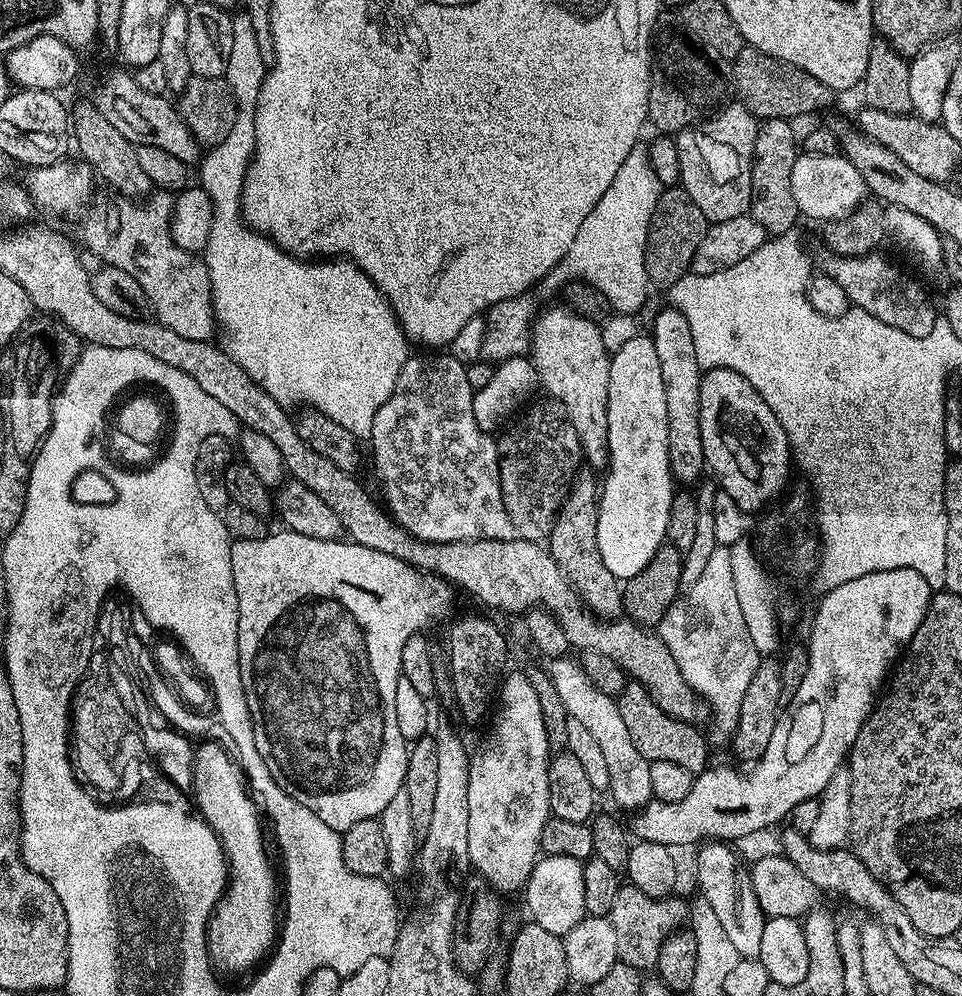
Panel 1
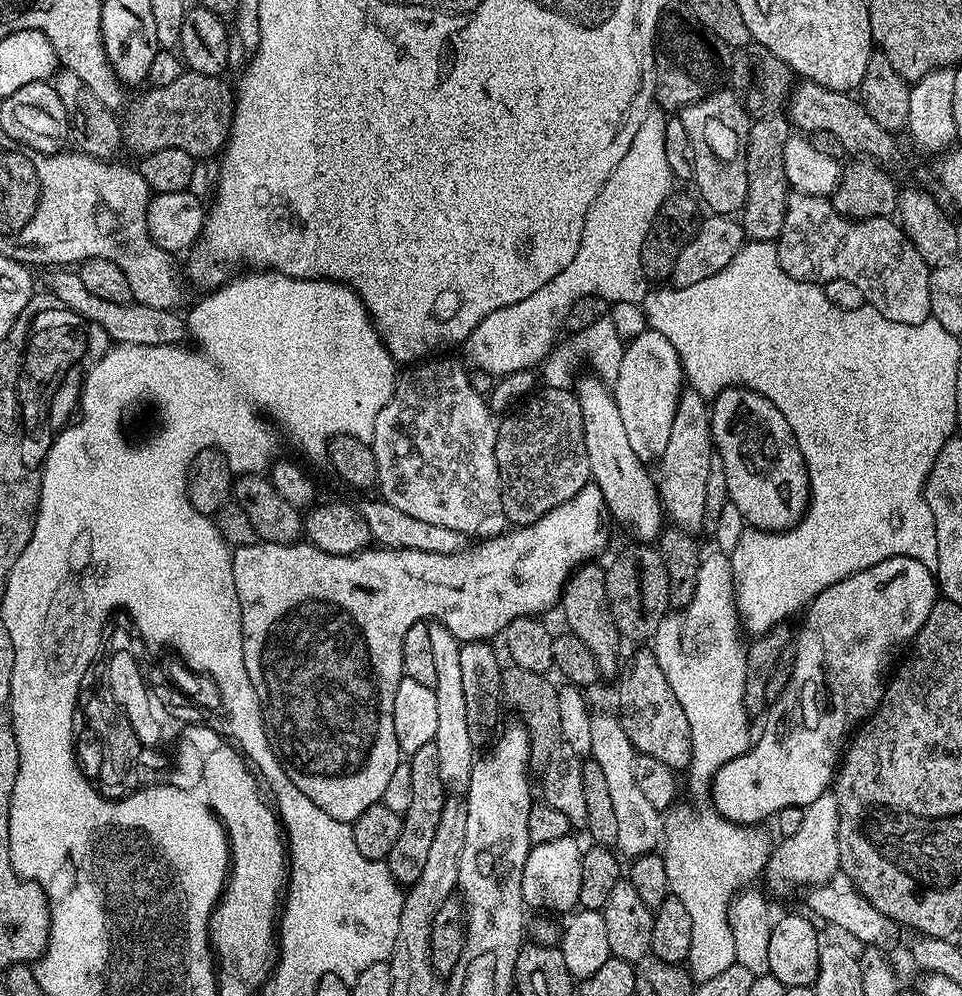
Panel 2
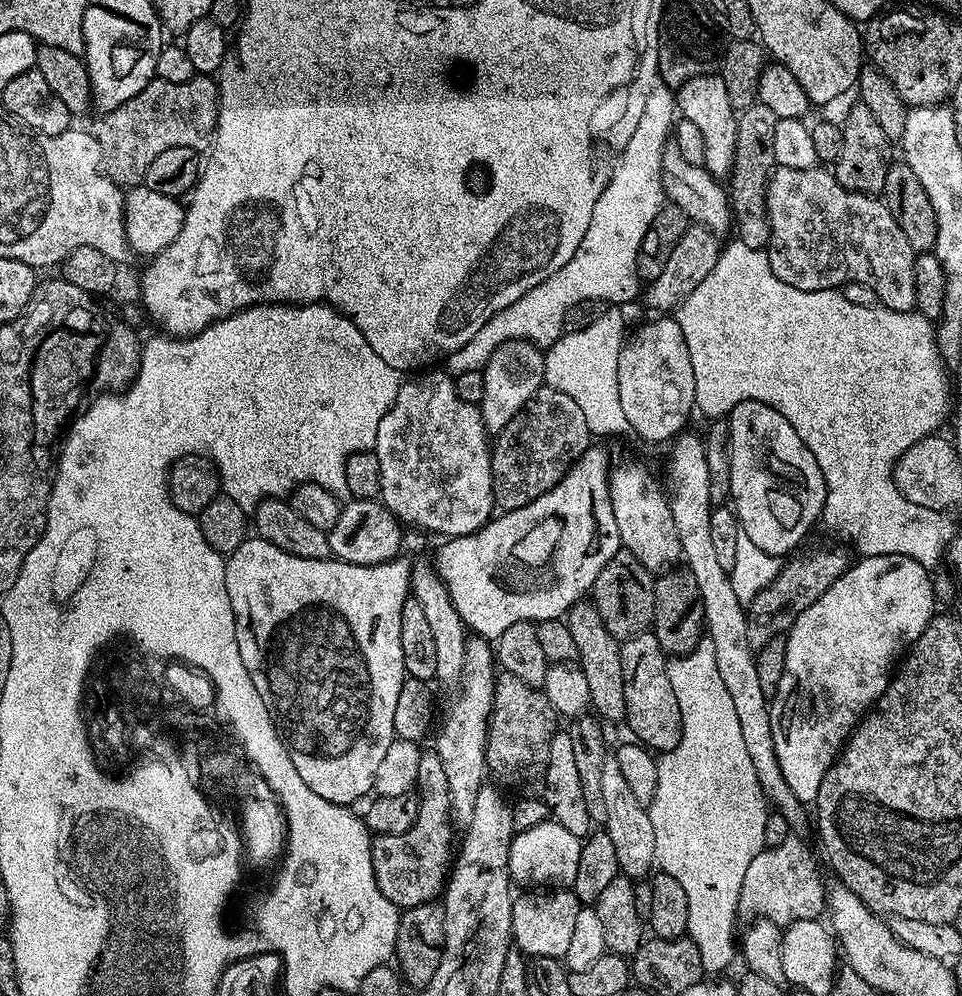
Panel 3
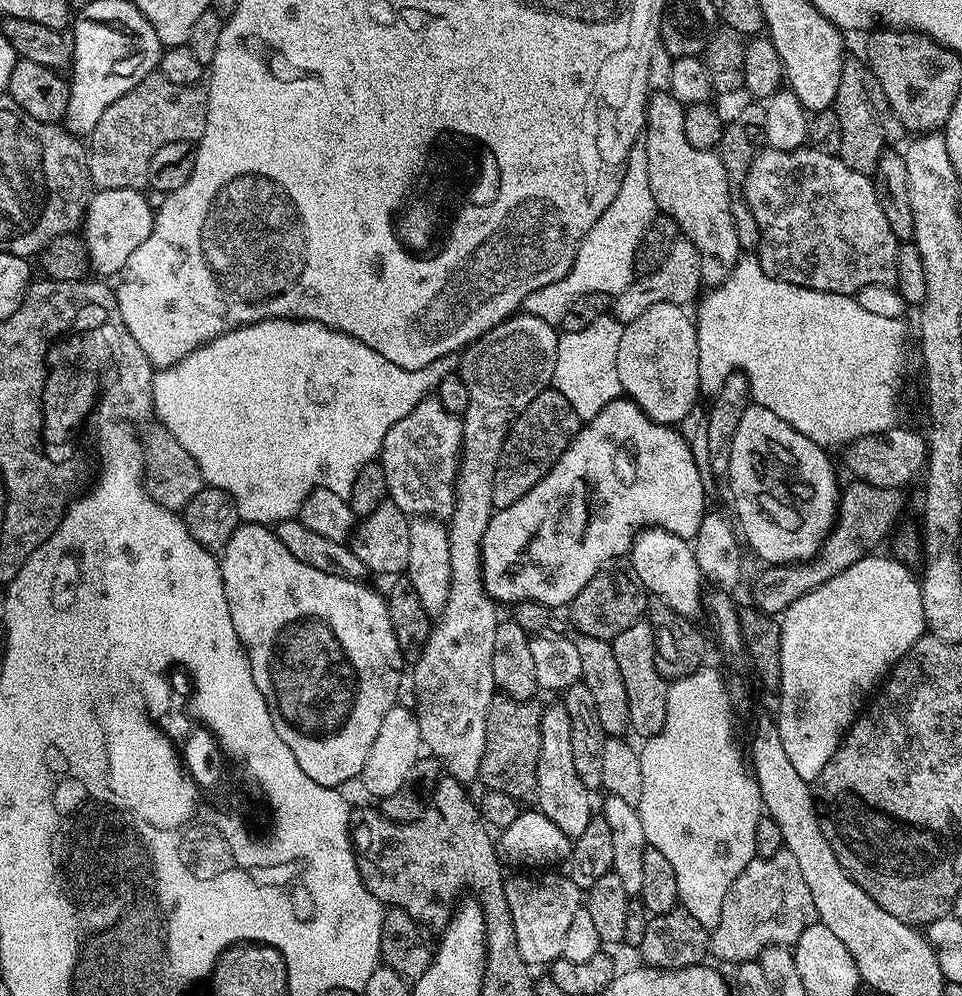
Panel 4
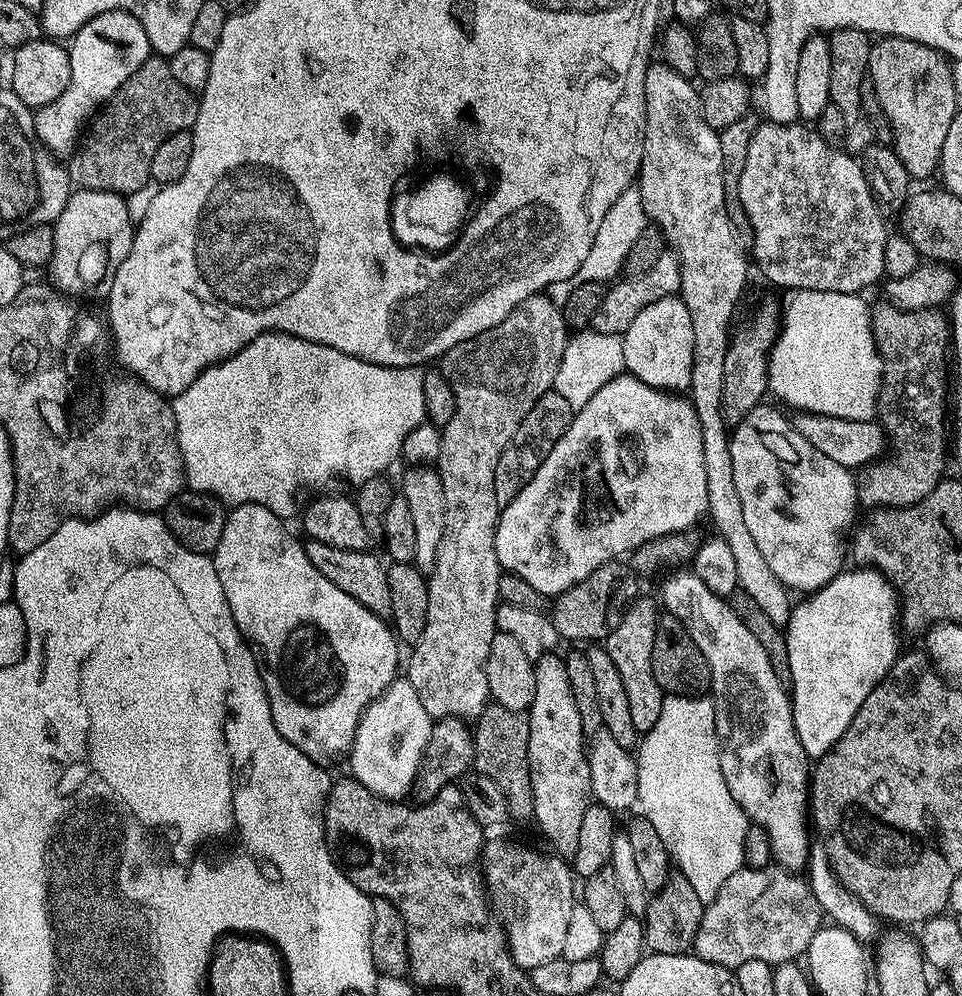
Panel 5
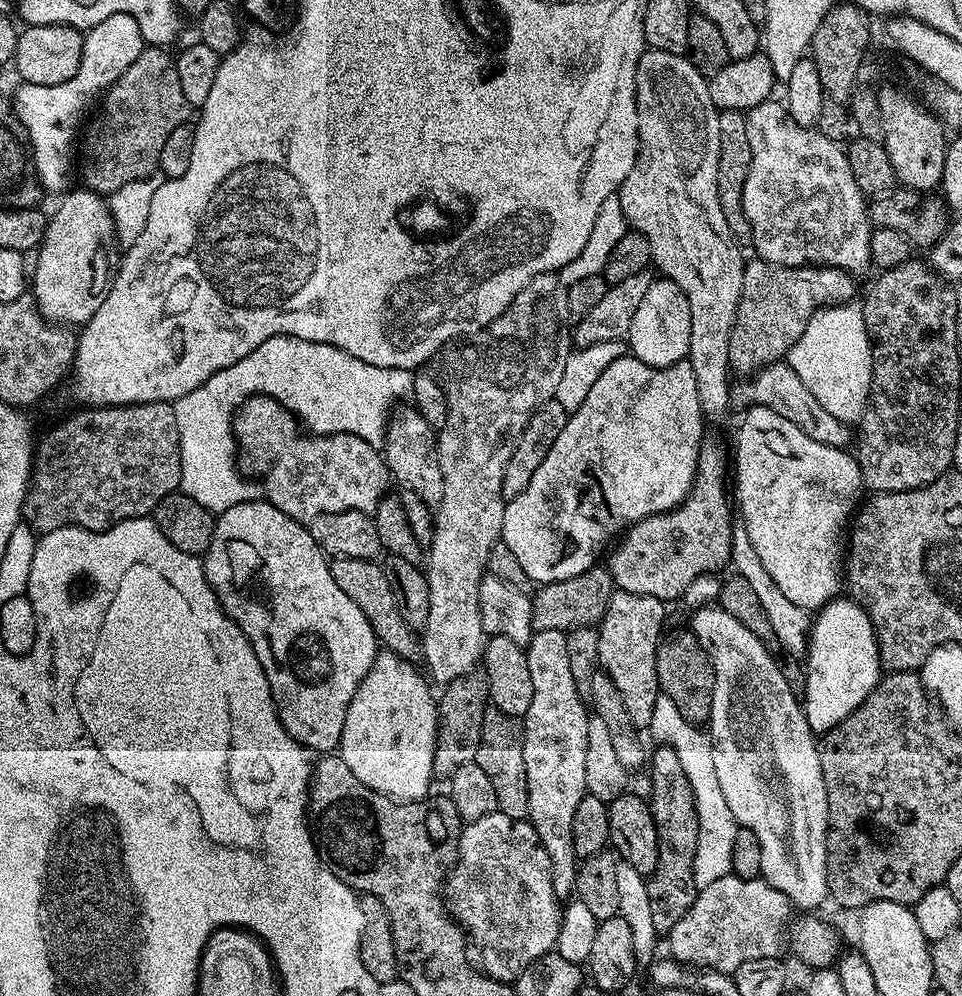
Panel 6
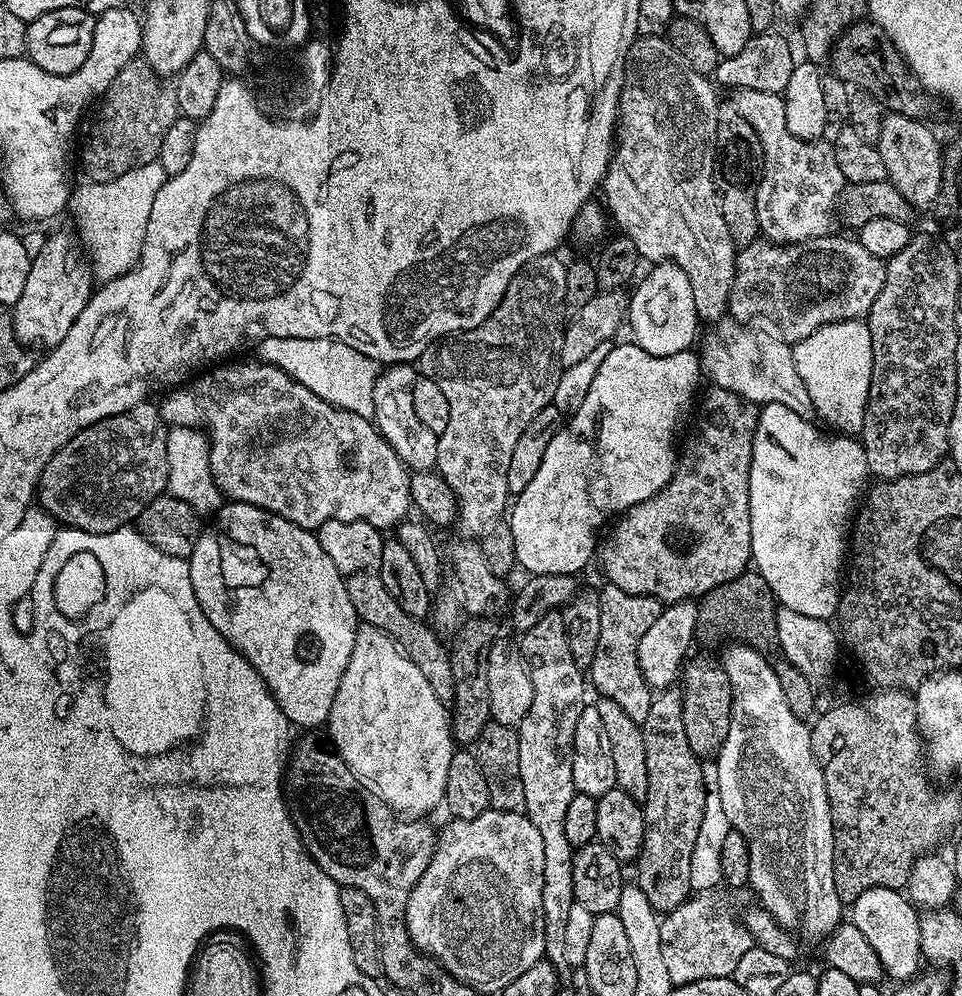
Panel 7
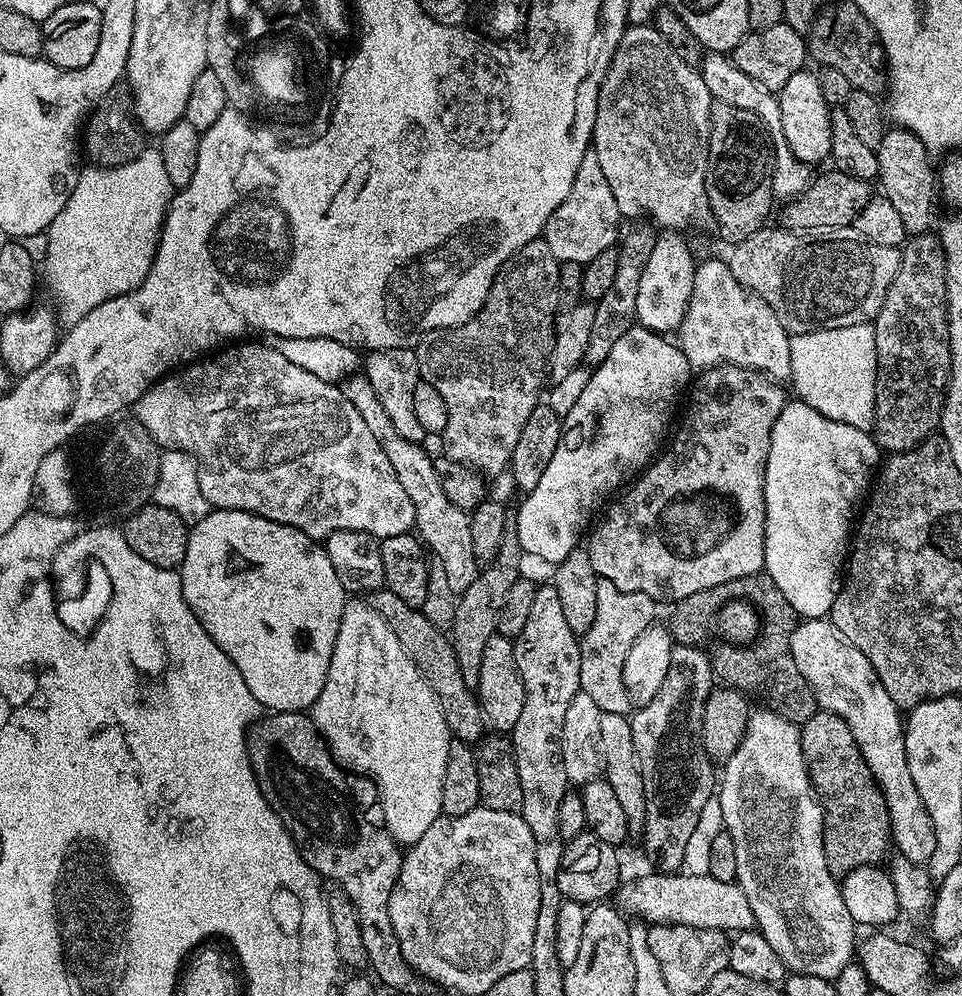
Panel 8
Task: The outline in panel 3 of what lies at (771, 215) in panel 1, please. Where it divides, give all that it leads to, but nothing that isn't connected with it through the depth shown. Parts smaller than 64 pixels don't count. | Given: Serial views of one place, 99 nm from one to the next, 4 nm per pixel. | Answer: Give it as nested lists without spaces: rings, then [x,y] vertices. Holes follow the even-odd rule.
[[[759,102],[739,113],[738,142],[734,146],[734,162],[730,173],[730,203],[734,221],[735,239],[741,240],[745,248],[767,249],[772,235],[766,210],[766,190],[773,168],[777,167],[774,158],[774,126],[777,118],[770,106]]]

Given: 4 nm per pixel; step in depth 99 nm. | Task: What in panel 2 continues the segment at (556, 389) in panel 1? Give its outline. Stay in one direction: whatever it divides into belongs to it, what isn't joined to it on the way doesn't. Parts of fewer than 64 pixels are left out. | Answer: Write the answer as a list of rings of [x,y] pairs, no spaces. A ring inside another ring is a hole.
[[[589,374],[580,382],[575,383],[574,391],[576,400],[580,403],[582,418],[584,419],[584,437],[586,438],[586,452],[592,471],[591,479],[602,490],[602,498],[606,502],[611,519],[618,520],[625,524],[640,542],[652,542],[659,537],[666,524],[666,513],[660,502],[660,493],[658,491],[657,481],[647,472],[645,461],[634,454],[630,447],[630,437],[626,435],[626,426],[622,426],[622,414],[618,414],[616,397],[610,391],[609,385],[600,378],[599,375]]]

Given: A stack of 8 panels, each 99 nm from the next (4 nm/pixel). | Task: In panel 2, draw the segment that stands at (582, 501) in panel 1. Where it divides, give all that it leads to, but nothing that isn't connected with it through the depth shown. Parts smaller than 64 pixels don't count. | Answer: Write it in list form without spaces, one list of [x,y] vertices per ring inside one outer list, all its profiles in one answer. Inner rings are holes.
[[[585,562],[581,564],[569,576],[568,583],[564,585],[564,594],[560,597],[558,604],[561,609],[564,607],[564,620],[568,623],[567,631],[571,635],[582,638],[582,642],[586,642],[586,650],[590,650],[590,654],[594,654],[594,662],[598,666],[601,677],[608,678],[608,676],[615,677],[622,667],[622,656],[620,660],[622,637],[618,626],[614,622],[614,614],[610,610],[604,574],[605,569],[603,567],[599,568],[596,562]]]

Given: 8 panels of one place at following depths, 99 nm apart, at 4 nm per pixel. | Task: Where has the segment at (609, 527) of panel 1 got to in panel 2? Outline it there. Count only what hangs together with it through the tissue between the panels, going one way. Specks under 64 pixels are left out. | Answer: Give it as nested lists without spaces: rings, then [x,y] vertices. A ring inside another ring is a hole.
[[[655,330],[643,331],[632,341],[627,341],[614,381],[614,395],[618,414],[622,414],[622,426],[626,426],[626,435],[630,437],[630,447],[633,448],[634,454],[638,454],[642,461],[656,462],[666,450],[666,442],[670,438],[670,426],[674,423],[674,412],[686,380],[686,369],[680,365],[680,353],[674,350],[674,346],[664,335]]]

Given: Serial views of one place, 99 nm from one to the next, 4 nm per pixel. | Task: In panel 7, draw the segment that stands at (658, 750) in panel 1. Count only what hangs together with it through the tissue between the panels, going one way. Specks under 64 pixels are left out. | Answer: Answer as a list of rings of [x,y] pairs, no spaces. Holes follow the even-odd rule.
[[[605,583],[603,587],[598,592],[602,631],[598,633],[598,650],[594,650],[590,684],[600,691],[603,699],[622,706],[632,721],[643,726],[646,714],[650,714],[654,690],[646,678],[642,678],[642,670],[638,666],[638,642],[642,642],[642,634],[654,626],[654,618],[658,618],[662,604],[653,596],[630,594],[626,590],[618,590],[618,586],[613,584]]]

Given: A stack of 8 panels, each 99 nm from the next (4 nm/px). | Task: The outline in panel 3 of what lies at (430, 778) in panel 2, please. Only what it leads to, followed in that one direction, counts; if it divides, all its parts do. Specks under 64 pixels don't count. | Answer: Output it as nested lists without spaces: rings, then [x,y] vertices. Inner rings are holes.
[[[437,767],[434,774],[436,784],[430,785],[424,796],[419,797],[420,809],[414,826],[406,834],[376,836],[372,841],[372,865],[378,890],[401,910],[433,903],[443,893],[450,875],[450,861],[454,856],[450,786],[446,786],[446,770]]]

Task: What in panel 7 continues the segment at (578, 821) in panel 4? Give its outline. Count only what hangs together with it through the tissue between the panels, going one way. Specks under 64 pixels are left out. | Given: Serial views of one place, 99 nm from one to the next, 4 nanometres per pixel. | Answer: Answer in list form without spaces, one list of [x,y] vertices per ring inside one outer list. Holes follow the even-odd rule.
[[[555,611],[546,614],[546,618],[542,618],[539,622],[534,622],[534,626],[519,637],[520,652],[524,655],[524,661],[528,667],[530,674],[530,682],[534,686],[534,702],[530,702],[530,710],[526,714],[526,718],[522,718],[522,722],[518,726],[520,737],[518,738],[518,770],[522,774],[522,787],[526,790],[526,815],[530,822],[534,822],[534,830],[538,830],[540,835],[540,919],[542,921],[542,956],[543,959],[551,962],[555,966],[557,973],[564,974],[569,971],[568,963],[566,962],[566,923],[568,915],[570,915],[570,906],[577,904],[574,898],[574,858],[572,857],[573,849],[570,846],[570,841],[566,839],[566,809],[570,807],[570,798],[574,798],[577,794],[574,786],[574,726],[578,726],[578,714],[582,714],[582,710],[586,707],[584,700],[584,684],[586,688],[585,673],[574,662],[574,654],[570,654],[570,645],[566,642],[566,630],[564,623],[560,617],[560,612]]]

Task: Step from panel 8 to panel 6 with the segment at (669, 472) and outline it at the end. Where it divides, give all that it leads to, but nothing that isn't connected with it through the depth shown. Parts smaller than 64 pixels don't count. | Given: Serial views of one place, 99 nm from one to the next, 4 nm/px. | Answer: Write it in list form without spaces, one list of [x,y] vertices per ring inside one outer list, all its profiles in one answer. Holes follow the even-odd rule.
[[[712,438],[705,439],[704,443],[700,445],[700,453],[698,454],[698,466],[696,467],[696,477],[692,483],[692,488],[688,491],[688,497],[681,502],[678,507],[670,509],[668,512],[659,512],[653,516],[647,516],[642,518],[638,523],[633,524],[631,528],[627,529],[619,537],[616,549],[613,547],[611,549],[612,557],[606,561],[606,567],[609,574],[612,576],[612,583],[621,592],[629,592],[630,594],[650,594],[654,598],[665,602],[671,602],[671,600],[679,601],[683,597],[686,589],[694,582],[694,578],[698,578],[702,574],[707,572],[716,574],[721,570],[719,568],[727,569],[729,567],[732,555],[730,554],[730,538],[732,537],[732,526],[734,523],[734,517],[732,517],[732,512],[728,509],[728,496],[730,500],[730,492],[724,489],[724,456],[720,453],[720,448],[718,445],[712,441]]]

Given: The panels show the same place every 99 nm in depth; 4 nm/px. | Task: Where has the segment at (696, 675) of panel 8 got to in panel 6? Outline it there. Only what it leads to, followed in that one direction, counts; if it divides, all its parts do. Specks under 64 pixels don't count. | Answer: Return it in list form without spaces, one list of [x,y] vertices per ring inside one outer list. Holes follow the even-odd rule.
[[[664,746],[657,747],[657,749],[657,752],[653,756],[651,753],[650,756],[650,768],[652,764],[650,803],[654,814],[654,826],[658,830],[658,866],[654,866],[652,875],[647,877],[647,881],[648,893],[650,894],[650,918],[654,921],[654,930],[657,934],[667,934],[674,926],[674,922],[678,922],[678,918],[682,918],[682,914],[686,914],[686,910],[690,910],[698,891],[694,882],[694,854],[698,846],[698,818],[696,817],[696,803],[692,797],[690,782],[678,762],[675,751]]]

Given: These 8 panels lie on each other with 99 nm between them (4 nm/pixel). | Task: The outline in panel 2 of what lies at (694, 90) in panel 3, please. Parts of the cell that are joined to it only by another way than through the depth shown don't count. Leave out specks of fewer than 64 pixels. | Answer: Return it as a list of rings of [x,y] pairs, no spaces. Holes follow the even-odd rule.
[[[714,90],[706,98],[680,109],[678,118],[690,138],[692,180],[700,187],[698,196],[703,207],[718,216],[732,216],[746,202],[746,146],[750,142],[753,117],[748,115],[743,100],[735,92],[720,91]]]

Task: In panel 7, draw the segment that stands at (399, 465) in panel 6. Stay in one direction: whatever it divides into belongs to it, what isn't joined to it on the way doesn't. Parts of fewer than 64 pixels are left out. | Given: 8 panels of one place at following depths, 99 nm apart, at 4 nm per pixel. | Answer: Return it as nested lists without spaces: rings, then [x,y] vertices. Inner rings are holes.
[[[411,363],[387,365],[374,382],[374,414],[371,419],[405,468],[412,472],[431,472],[438,458],[438,435],[418,419],[418,414],[414,414],[417,375],[417,369]]]

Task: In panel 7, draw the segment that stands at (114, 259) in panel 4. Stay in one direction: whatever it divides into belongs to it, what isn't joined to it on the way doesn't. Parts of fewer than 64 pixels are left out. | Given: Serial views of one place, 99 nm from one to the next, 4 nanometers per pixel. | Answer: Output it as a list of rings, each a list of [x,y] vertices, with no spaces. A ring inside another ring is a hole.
[[[64,232],[54,233],[40,249],[35,249],[26,287],[22,289],[22,298],[11,305],[14,334],[29,349],[56,348],[58,342],[70,334],[70,326],[78,322],[78,314],[82,314],[93,291],[93,270],[82,255],[77,241],[72,241]]]

